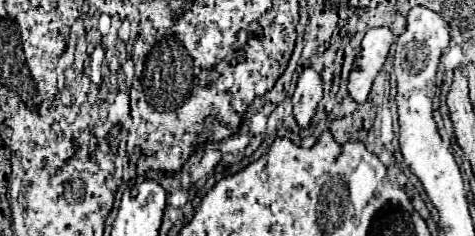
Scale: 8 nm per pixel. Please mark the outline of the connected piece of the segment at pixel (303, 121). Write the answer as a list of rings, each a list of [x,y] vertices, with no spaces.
[[[307,67],[301,73],[301,77],[297,81],[297,89],[293,93],[293,115],[301,127],[309,125],[321,97],[323,97],[321,75],[315,69]]]

